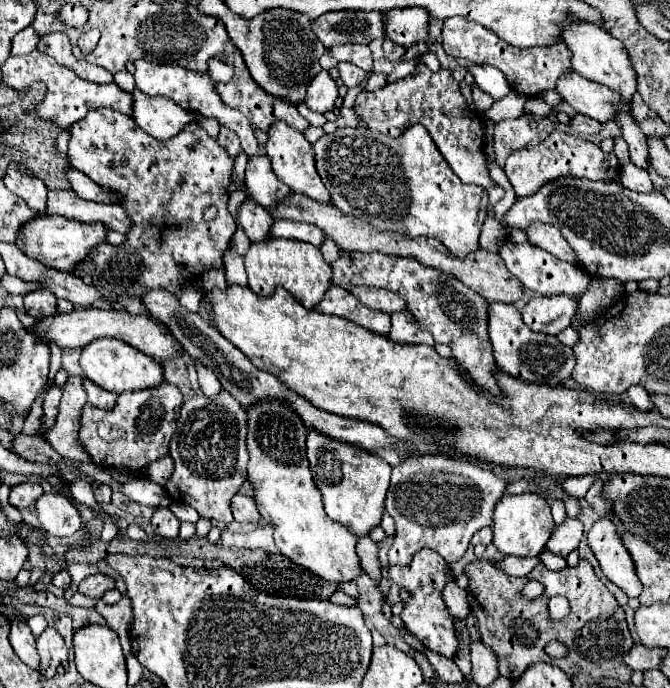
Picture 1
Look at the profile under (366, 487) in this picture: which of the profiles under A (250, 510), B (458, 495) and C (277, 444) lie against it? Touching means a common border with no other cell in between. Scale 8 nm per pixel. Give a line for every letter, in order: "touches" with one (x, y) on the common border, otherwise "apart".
A: apart
B: touches (387, 490)
C: touches (321, 494)

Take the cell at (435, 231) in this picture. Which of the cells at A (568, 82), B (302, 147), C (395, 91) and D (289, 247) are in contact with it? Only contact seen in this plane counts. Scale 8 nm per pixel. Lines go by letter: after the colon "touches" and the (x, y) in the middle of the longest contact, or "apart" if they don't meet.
A: apart
B: touches (319, 176)
C: touches (436, 148)
D: apart

